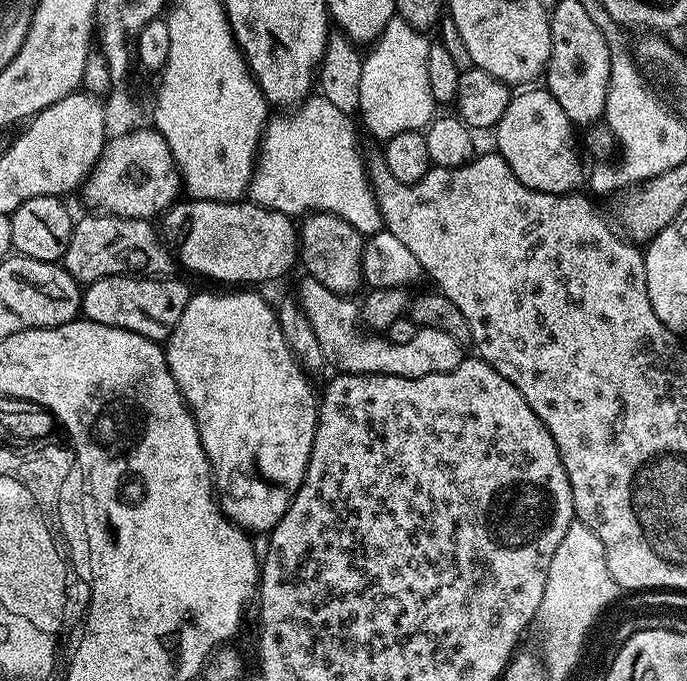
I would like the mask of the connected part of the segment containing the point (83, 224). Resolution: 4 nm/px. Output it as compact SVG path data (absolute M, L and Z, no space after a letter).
M88 214L72 225L70 246L66 246L62 266L81 285L93 284L103 276L119 276L122 269L128 274L147 274L159 277L168 274L174 264L174 256L164 249L156 237L155 223L143 220L129 220L111 214Z

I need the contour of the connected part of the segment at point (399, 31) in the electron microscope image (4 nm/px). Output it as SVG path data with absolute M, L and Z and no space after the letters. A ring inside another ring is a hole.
M393 18L376 38L372 53L363 59L358 112L369 134L380 139L377 141L386 142L394 134L418 132L432 124L432 111L438 104L432 99L427 73L429 45L425 33L411 28L405 20Z

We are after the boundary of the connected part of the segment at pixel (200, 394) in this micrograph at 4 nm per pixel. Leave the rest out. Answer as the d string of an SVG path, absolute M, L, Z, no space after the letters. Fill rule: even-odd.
M236 290L236 293L230 296L215 296L212 292L199 291L193 294L188 300L186 310L182 310L182 318L178 318L171 336L166 341L166 361L168 373L191 413L200 445L204 451L204 457L210 465L211 485L221 512L232 524L238 528L243 528L249 534L255 534L255 532L268 534L275 528L276 523L284 517L286 510L292 504L292 499L296 497L300 483L304 481L304 472L308 469L308 459L312 453L312 443L316 433L318 398L317 395L315 397L312 394L312 390L305 380L307 379L305 373L300 371L299 365L292 359L275 310L254 292L257 291Z

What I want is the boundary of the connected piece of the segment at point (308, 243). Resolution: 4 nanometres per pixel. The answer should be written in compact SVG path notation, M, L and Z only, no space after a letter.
M313 212L303 217L304 225L298 228L298 256L304 260L303 271L314 277L326 290L339 296L351 297L365 283L363 256L365 237L350 222L329 212Z

